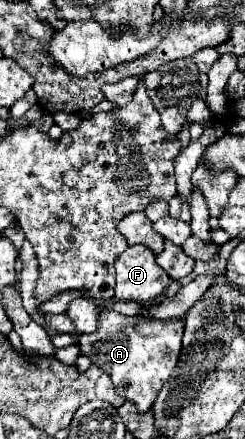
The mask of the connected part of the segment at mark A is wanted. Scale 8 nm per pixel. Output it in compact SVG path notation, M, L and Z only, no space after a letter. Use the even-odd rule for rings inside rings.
M100 312L98 330L94 334L80 334L78 348L82 356L88 356L92 364L100 366L114 382L116 394L136 404L138 412L150 410L162 382L170 378L176 368L180 344L184 334L184 320L152 320L144 316L122 316L118 312Z

